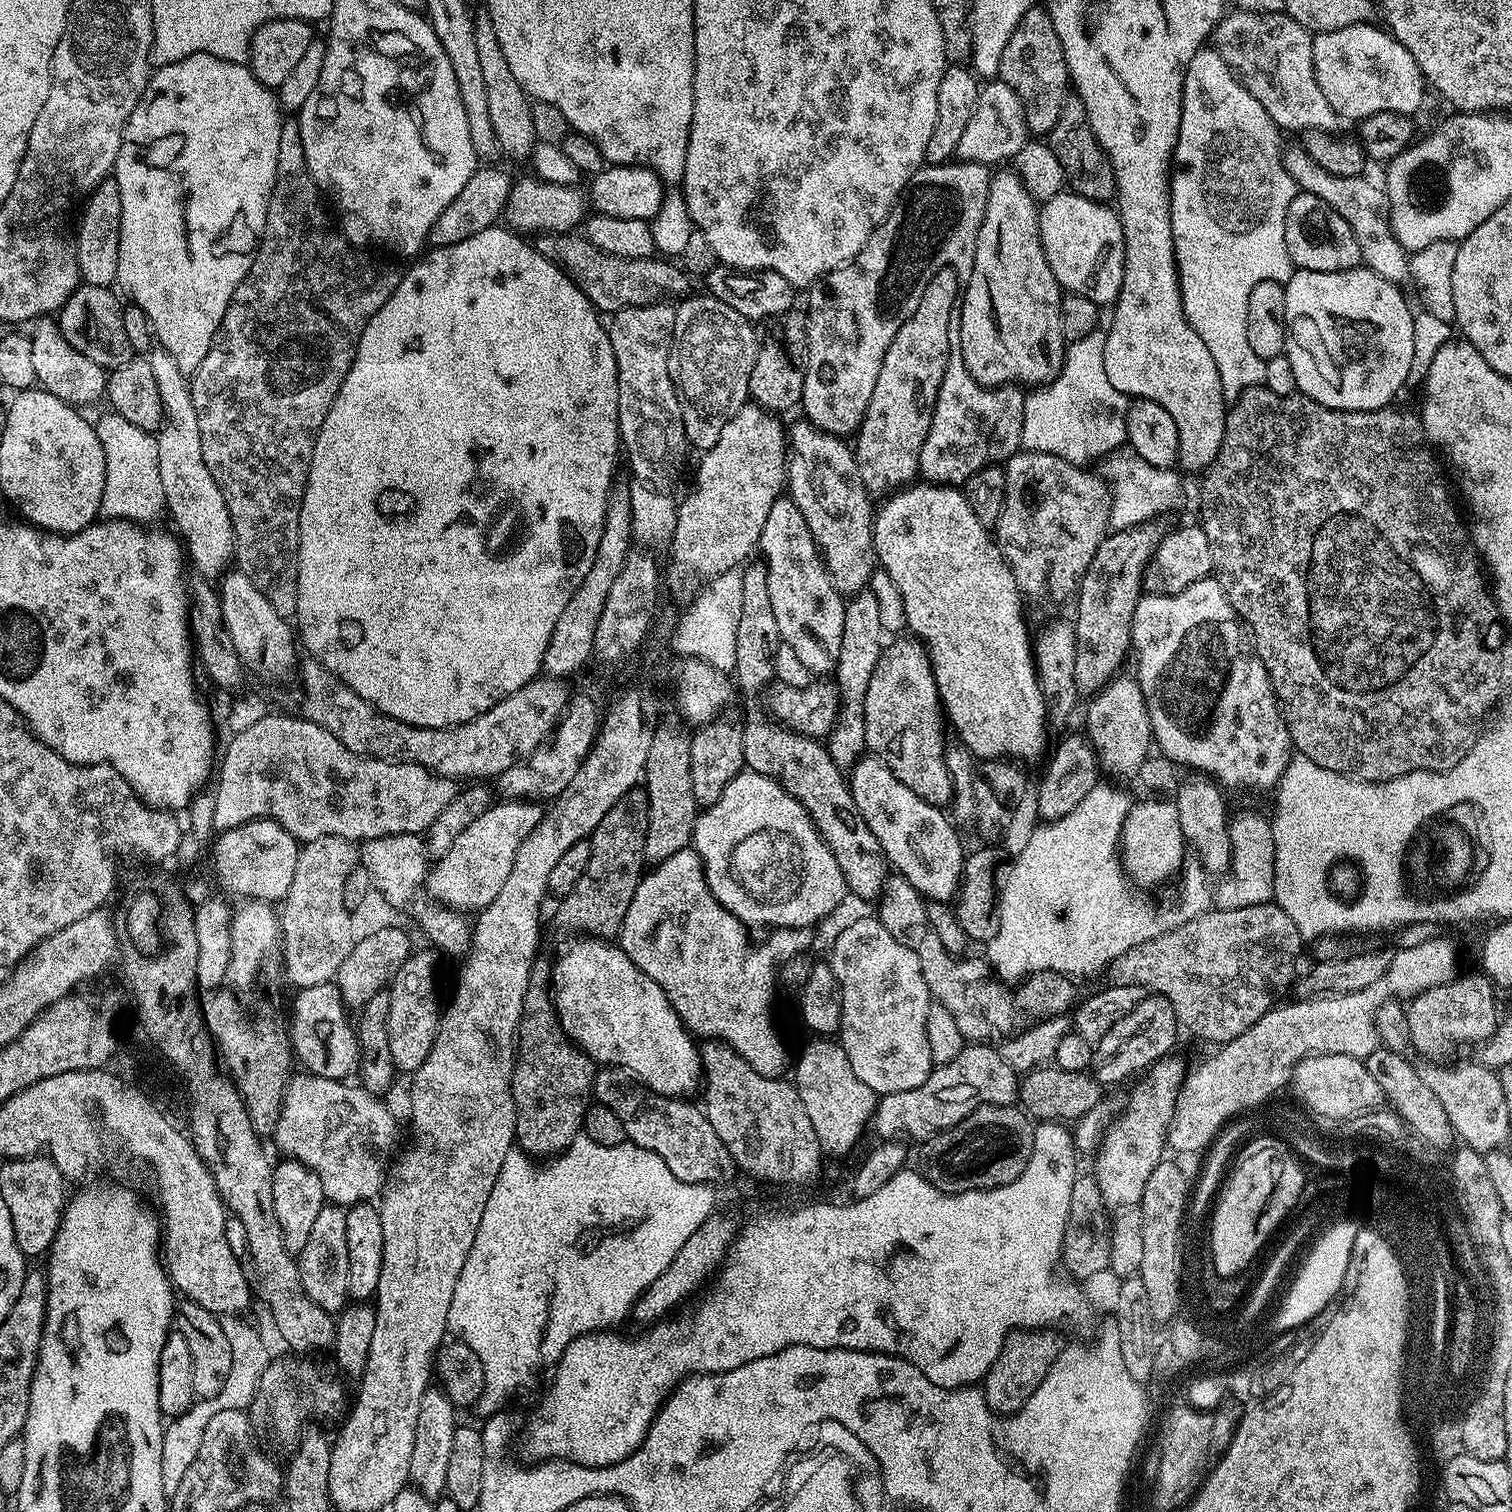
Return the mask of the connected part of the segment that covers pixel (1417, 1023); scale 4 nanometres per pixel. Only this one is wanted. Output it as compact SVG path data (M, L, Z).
M1479 971L1469 976L1457 975L1450 982L1426 990L1412 997L1407 1005L1406 1017L1411 1028L1412 1047L1421 1057L1431 1061L1439 1061L1439 1056L1447 1054L1451 1048L1456 1048L1460 1040L1488 1040L1496 1029L1497 989L1488 976Z

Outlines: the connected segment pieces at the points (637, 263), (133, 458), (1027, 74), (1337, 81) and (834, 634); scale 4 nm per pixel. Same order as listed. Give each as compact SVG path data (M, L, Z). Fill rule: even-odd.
M543 233L535 239L534 247L544 256L547 256L552 263L560 265L579 284L580 289L586 294L586 298L590 298L593 306L604 314L615 314L621 312L624 308L633 308L643 304L659 304L672 298L668 296L684 298L693 291L693 277L689 276L679 263L673 262L668 258L649 258L647 260L618 258L598 250L580 234Z
M108 410L94 427L98 434L98 442L102 442L102 454L106 454L106 486L102 490L100 511L105 517L113 520L127 520L129 522L145 522L156 511L165 507L162 478L158 478L158 442L153 433L134 426L134 422L126 422L118 413Z
M1034 6L1022 14L1022 22L1018 22L1010 42L1006 42L1006 50L1002 50L998 79L1018 94L1029 133L1036 138L1047 137L1070 95L1070 81L1062 42L1054 34L1054 22L1050 22L1050 14L1044 7Z
M1375 23L1347 26L1345 29L1318 32L1312 37L1314 70L1318 87L1326 94L1326 102L1337 117L1353 122L1365 120L1370 114L1400 112L1412 116L1424 100L1426 81L1416 60L1392 37L1391 32Z
M781 498L774 502L774 506L770 506L770 514L766 514L766 526L762 526L758 548L761 553L764 551L762 563L768 568L766 582L770 585L770 603L774 609L774 619L778 622L781 641L794 649L794 654L798 654L802 666L806 666L810 674L835 673L838 649L842 646L842 622L846 600L838 590L834 590L834 582L830 582L830 574L810 534L810 526L806 526L802 510L798 510L792 499Z

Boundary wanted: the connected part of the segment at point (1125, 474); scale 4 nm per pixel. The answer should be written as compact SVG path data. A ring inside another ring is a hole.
M1127 444L1109 453L1100 466L1101 477L1108 482L1112 492L1108 525L1113 531L1133 528L1157 519L1158 515L1172 509L1180 500L1180 478L1172 468L1151 466Z

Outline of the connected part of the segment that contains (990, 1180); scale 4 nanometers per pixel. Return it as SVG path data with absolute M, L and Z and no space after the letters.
M983 1104L962 1122L932 1137L921 1154L919 1171L943 1192L978 1192L1014 1182L1032 1157L1036 1134L1027 1112L1011 1104Z

